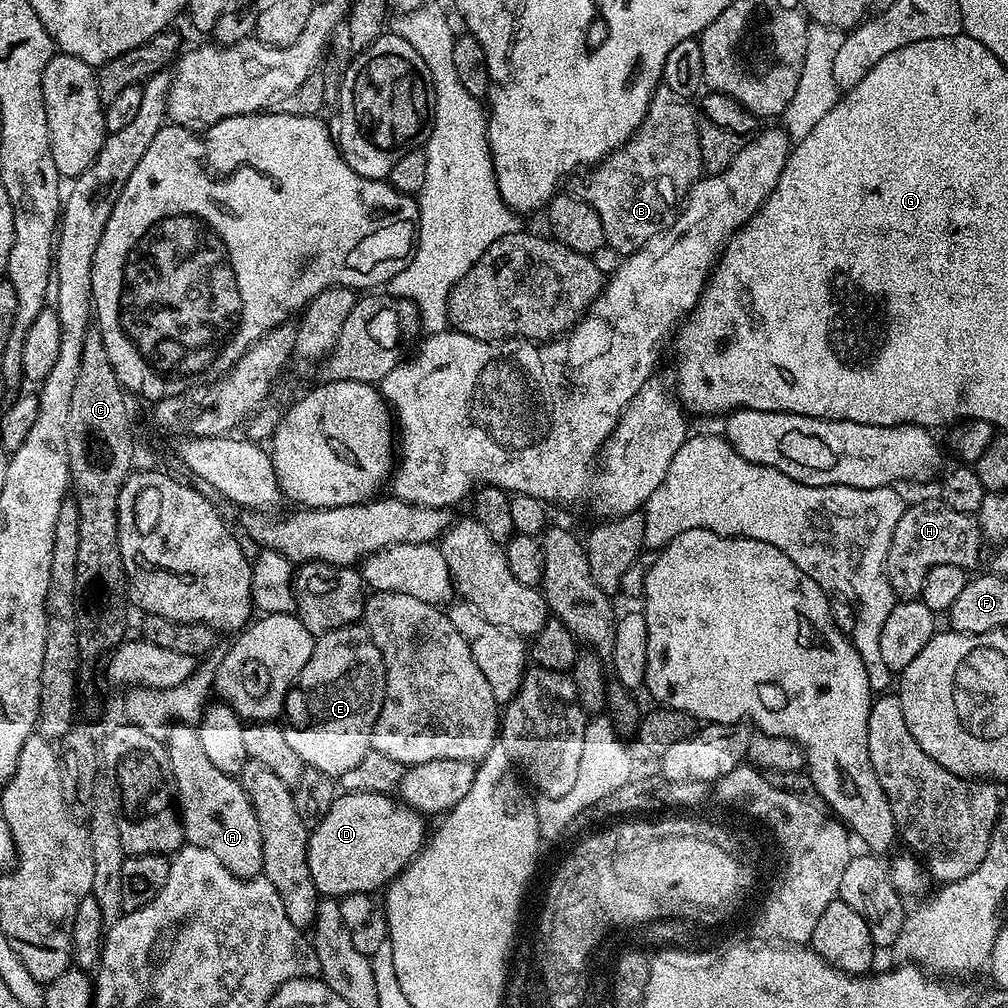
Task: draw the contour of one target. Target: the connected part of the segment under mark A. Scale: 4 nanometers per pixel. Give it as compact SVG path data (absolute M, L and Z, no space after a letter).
M177 723L167 733L166 747L176 785L178 811L184 821L185 841L202 846L202 850L210 850L210 854L214 854L218 862L240 880L252 880L261 875L264 871L262 830L248 792L239 779L222 774L222 770L210 762L210 757L202 750L202 738L195 727Z

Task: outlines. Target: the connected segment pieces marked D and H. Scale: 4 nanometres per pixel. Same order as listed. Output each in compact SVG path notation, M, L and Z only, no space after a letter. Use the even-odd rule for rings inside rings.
M344 792L337 795L326 818L319 820L308 833L308 865L317 893L324 898L339 898L359 892L379 893L420 855L426 843L424 823L426 820L421 813L387 792Z
M939 498L924 500L921 504L909 503L890 538L886 565L888 585L895 590L897 597L919 597L922 582L926 582L926 574L931 568L962 566L972 570L980 560L980 547L985 547L985 544L979 519L973 513L954 510Z

